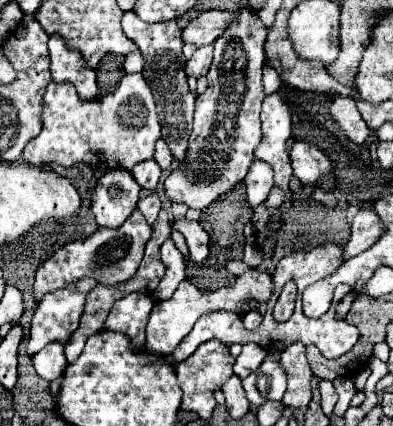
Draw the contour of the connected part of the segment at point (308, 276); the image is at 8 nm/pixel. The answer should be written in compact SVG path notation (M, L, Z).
M322 243L312 247L310 251L296 251L280 259L272 281L274 289L282 289L282 285L290 279L296 281L298 285L298 307L300 307L300 297L302 291L324 277L330 277L338 265L342 265L342 245L338 243Z

